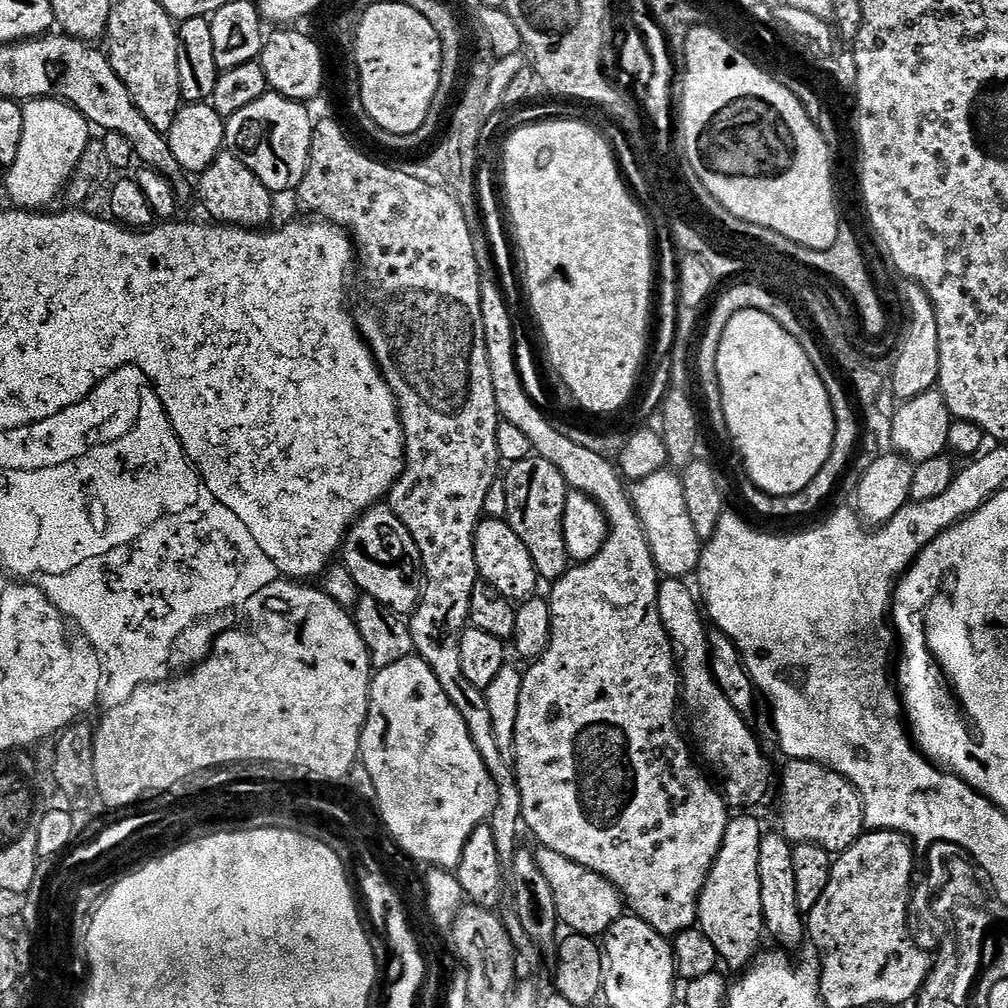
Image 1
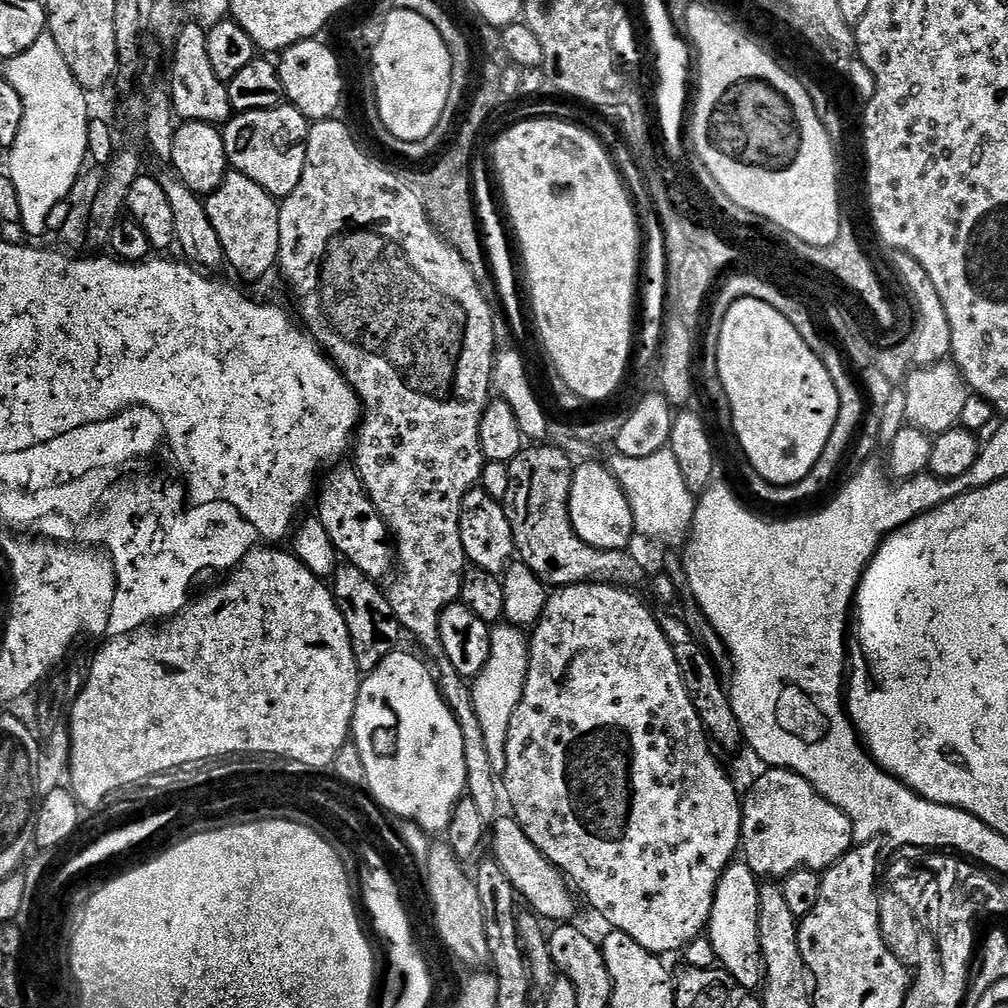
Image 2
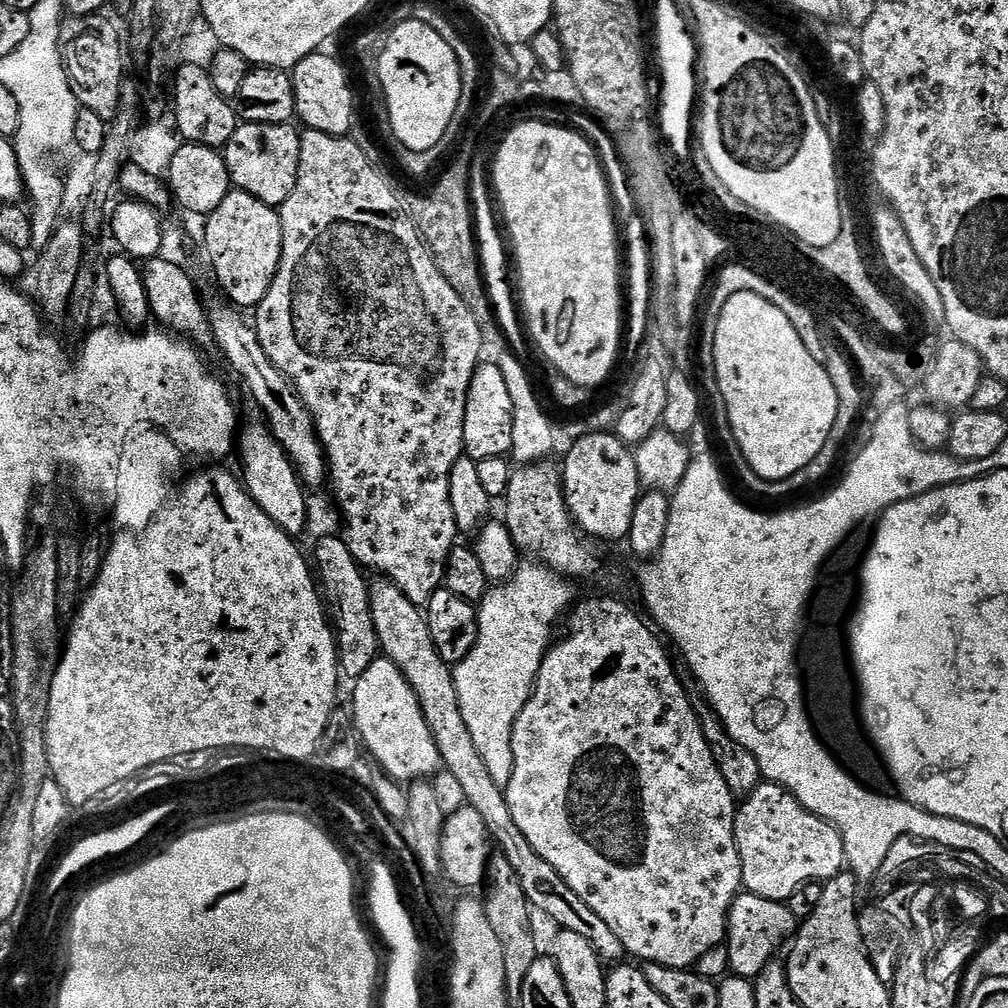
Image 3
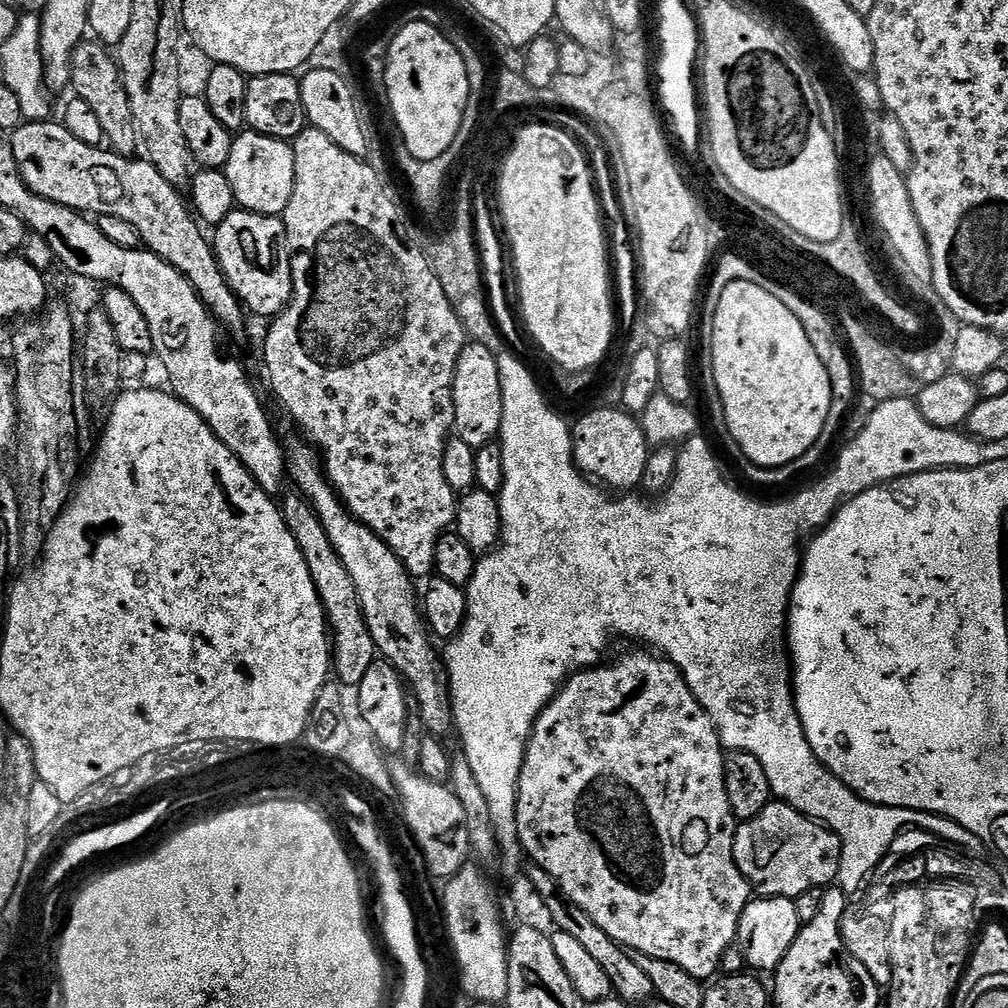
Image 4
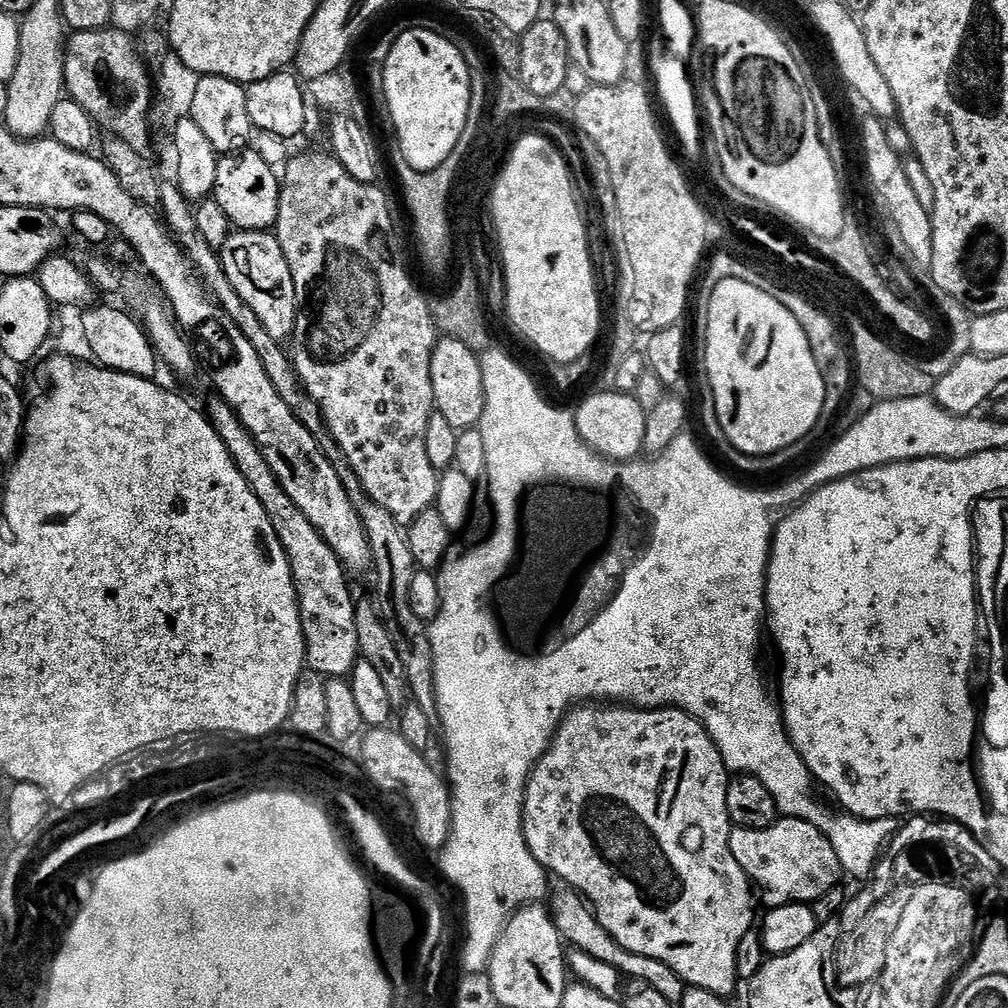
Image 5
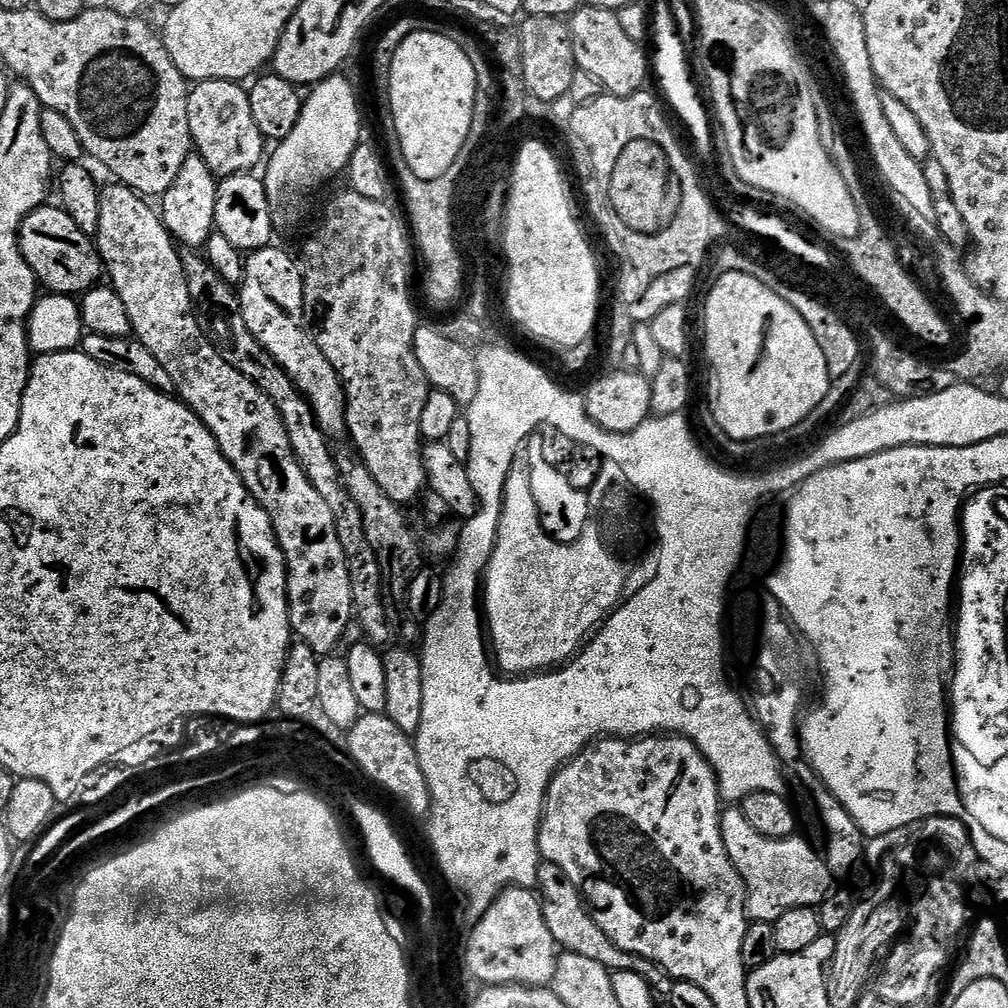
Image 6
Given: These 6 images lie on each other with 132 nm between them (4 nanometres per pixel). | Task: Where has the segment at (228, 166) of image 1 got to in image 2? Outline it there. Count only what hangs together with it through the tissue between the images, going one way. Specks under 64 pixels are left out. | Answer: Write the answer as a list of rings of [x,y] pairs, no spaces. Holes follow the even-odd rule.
[[[229,171],[223,186],[217,192],[211,194],[204,200],[206,214],[210,214],[210,222],[214,230],[218,230],[218,242],[222,242],[224,259],[227,267],[233,268],[240,276],[248,280],[256,280],[264,276],[268,271],[275,269],[279,261],[279,210],[280,204],[277,197],[271,196],[258,182],[246,178],[240,172]]]

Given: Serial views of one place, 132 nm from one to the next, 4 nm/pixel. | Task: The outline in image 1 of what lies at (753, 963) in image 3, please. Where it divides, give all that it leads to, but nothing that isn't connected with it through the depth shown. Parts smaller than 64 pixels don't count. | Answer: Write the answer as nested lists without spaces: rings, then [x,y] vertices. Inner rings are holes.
[[[733,815],[729,819],[724,841],[716,861],[712,863],[704,889],[700,892],[696,910],[698,928],[713,943],[719,959],[739,970],[747,969],[757,959],[761,951],[760,939],[766,936],[762,918],[761,883],[758,880],[761,837],[762,829],[754,817]]]

